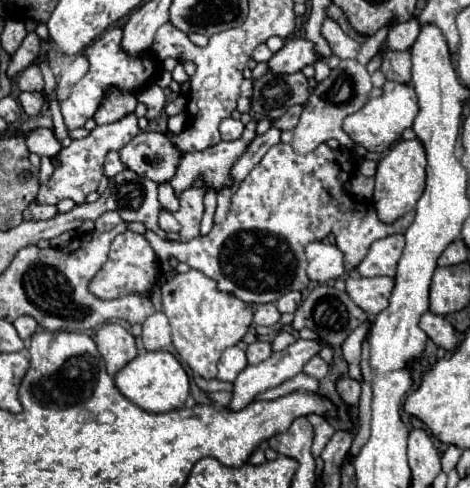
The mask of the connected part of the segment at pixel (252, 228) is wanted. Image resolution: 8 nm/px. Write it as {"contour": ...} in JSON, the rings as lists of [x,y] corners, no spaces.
{"contour":[[[279,142],[247,174],[233,194],[225,222],[215,224],[207,236],[197,236],[189,242],[169,242],[153,234],[153,230],[145,230],[143,236],[161,260],[175,258],[185,262],[217,280],[219,290],[235,292],[243,302],[275,302],[289,290],[301,292],[309,286],[303,260],[303,250],[309,242],[335,234],[349,272],[361,264],[375,240],[403,234],[415,218],[415,212],[407,212],[393,224],[381,222],[373,204],[363,204],[349,196],[335,170],[335,150],[327,144],[309,154],[297,154],[291,144]]]}

